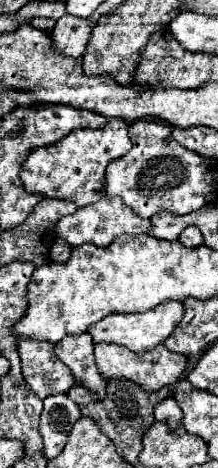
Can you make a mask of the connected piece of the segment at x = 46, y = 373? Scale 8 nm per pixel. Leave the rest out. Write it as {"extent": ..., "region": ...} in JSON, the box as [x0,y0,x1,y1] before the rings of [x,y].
{"extent":[18,339,74,399],"region":[[[22,339],[18,341],[18,353],[24,379],[40,399],[50,393],[66,393],[74,385],[70,369],[54,355],[54,343]]]}

